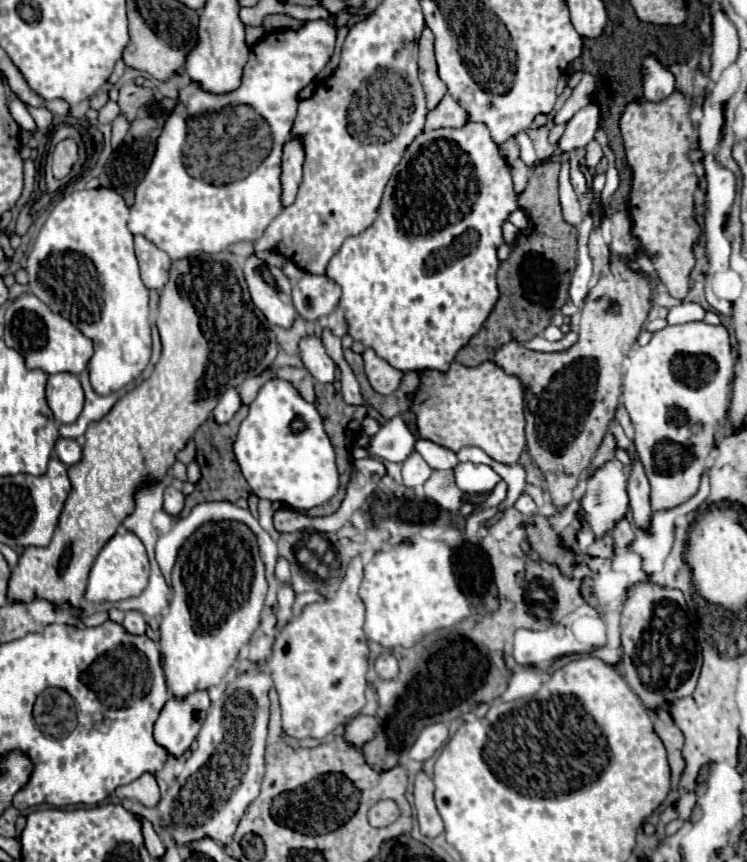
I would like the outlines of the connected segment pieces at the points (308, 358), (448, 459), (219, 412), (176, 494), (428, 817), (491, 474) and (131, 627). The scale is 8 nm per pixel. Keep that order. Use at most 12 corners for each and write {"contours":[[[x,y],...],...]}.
{"contours":[[[321,339],[299,343],[305,367],[319,383],[333,383],[337,367]],[[417,439],[415,449],[431,469],[459,463],[451,449]],[[227,389],[211,417],[223,425],[241,407],[237,389]],[[177,487],[165,489],[165,509],[169,515],[179,515],[183,495]],[[419,771],[415,807],[421,833],[437,837],[443,821],[433,799],[433,779]],[[459,463],[457,487],[469,495],[493,491],[501,477],[483,463]],[[139,611],[125,613],[123,627],[131,635],[145,635],[145,617]]]}

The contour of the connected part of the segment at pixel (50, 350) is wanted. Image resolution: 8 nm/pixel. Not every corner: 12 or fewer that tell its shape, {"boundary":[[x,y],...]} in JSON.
{"boundary":[[33,293],[7,303],[3,339],[29,369],[79,375],[93,341]]}

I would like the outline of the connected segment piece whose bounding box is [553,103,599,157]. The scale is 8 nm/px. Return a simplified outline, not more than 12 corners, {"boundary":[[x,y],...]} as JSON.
{"boundary":[[599,107],[573,115],[553,157],[585,147],[599,127]]}

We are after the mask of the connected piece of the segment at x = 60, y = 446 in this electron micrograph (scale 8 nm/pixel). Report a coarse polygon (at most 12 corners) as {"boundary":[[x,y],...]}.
{"boundary":[[61,437],[55,453],[65,465],[81,459],[81,445]]}

